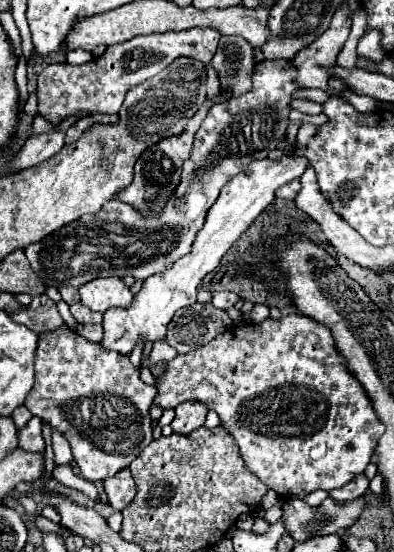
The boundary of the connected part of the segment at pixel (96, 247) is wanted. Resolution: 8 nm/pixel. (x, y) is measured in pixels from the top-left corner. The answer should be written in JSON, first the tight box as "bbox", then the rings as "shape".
{"bbox":[24,60,298,288],"shape":[[[288,60],[258,62],[250,92],[210,108],[194,136],[192,154],[182,166],[180,184],[164,204],[162,212],[144,214],[120,200],[106,202],[98,214],[86,214],[24,250],[38,278],[54,288],[78,288],[102,276],[134,276],[136,280],[146,280],[148,276],[170,268],[176,258],[188,254],[196,232],[204,224],[208,208],[220,194],[220,188],[250,162],[266,158],[268,152],[274,150],[278,138],[286,134],[286,116],[290,114],[288,104],[292,92],[298,90],[292,78],[294,72]]]}

